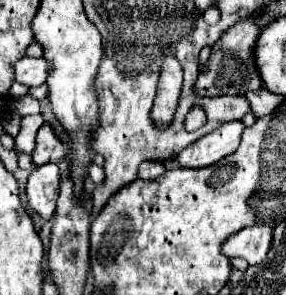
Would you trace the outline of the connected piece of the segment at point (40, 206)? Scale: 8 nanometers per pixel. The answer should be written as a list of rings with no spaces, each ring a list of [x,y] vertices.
[[[47,163],[33,169],[25,193],[31,209],[41,219],[49,221],[55,213],[55,203],[59,195],[59,167],[55,163]]]

